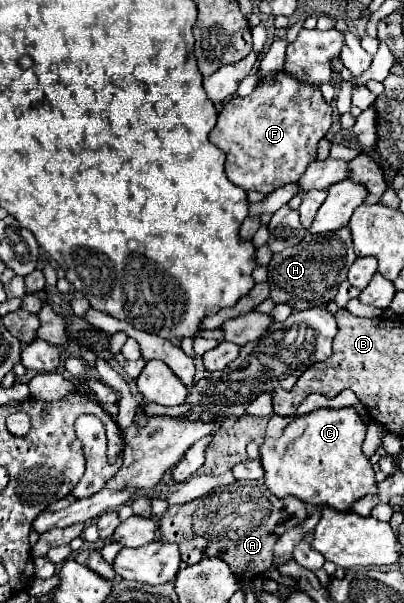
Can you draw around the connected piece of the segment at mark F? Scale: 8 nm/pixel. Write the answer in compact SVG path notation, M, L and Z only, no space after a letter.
M279 71L263 77L251 95L233 97L221 109L209 139L225 151L225 173L231 183L245 191L269 195L287 183L299 181L307 165L317 159L317 143L331 127L331 113L319 89Z

